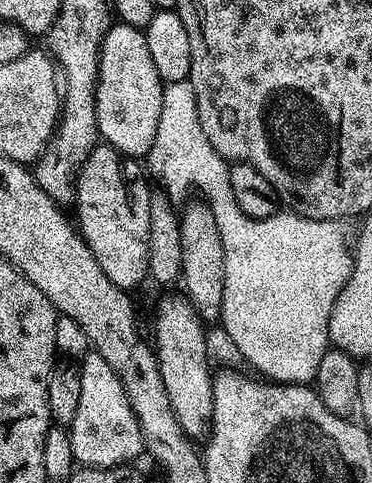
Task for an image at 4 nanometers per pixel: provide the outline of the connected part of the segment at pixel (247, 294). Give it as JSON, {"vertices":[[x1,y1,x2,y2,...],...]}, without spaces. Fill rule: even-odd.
{"vertices":[[189,80,185,82,167,82,162,88,162,107,160,108,160,128,156,128,156,140,149,152,149,157,170,158,170,170,182,182,195,186,198,190,214,190,208,197,210,211,216,216,216,224,220,228,220,240,224,244,224,294,222,296,222,316,220,326,226,329,230,342,255,366,257,373,263,379,274,384,310,384,313,383,316,372,320,368,320,360,325,356,328,347,331,345,330,333,328,332,328,320,332,314,332,304,336,302,336,296,344,288,344,284,350,278,350,267,352,265,351,251,346,251,346,242,338,231,339,223,331,220,328,222,317,222,315,218,301,218,293,212,279,212,270,218,256,220,244,216,236,204,236,196,230,191,230,166,225,158,218,155,212,148,208,136,204,136,204,128,200,124,200,116,196,108,196,92]]}

